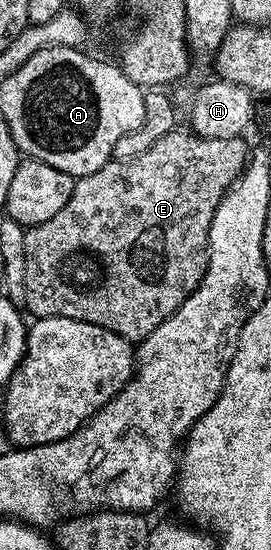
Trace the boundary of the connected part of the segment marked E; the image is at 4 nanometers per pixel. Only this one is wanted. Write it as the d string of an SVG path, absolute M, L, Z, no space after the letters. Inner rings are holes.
M174 130L169 132L163 138L159 138L159 142L155 142L155 146L151 146L151 150L143 150L143 154L139 154L130 160L112 159L109 163L104 164L99 170L95 170L95 174L87 174L80 177L73 185L73 193L71 198L67 198L67 206L63 206L63 210L59 210L59 214L55 214L55 218L47 218L47 222L39 222L39 226L28 229L25 233L25 241L27 242L27 286L25 287L25 303L26 309L30 308L34 313L34 317L42 316L62 316L63 318L75 318L76 320L86 320L95 326L103 326L112 332L118 332L127 341L140 342L145 337L150 336L161 323L171 314L175 314L175 310L179 310L179 306L191 295L194 290L201 284L201 279L205 273L205 257L209 251L209 227L211 226L211 218L215 214L215 210L219 206L219 202L223 198L226 188L233 184L233 180L241 173L241 169L245 166L247 159L247 147L245 148L244 139L241 136L235 138L207 138L204 140L202 136L190 134L188 131Z

